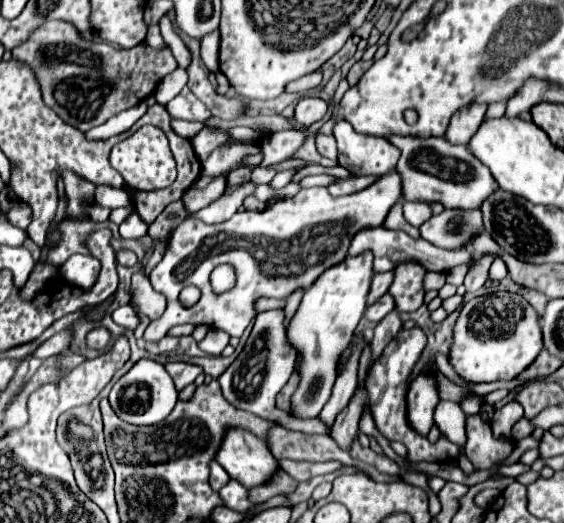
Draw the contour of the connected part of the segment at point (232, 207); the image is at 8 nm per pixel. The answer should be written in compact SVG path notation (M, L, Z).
M253 182L245 184L243 188L239 188L239 190L233 192L231 196L223 196L223 198L219 198L217 202L209 204L207 208L201 208L201 210L193 212L191 216L193 216L193 218L199 218L199 220L207 224L225 222L225 220L229 220L229 218L239 210L239 206L243 204L243 198L245 198L247 194L253 194Z

